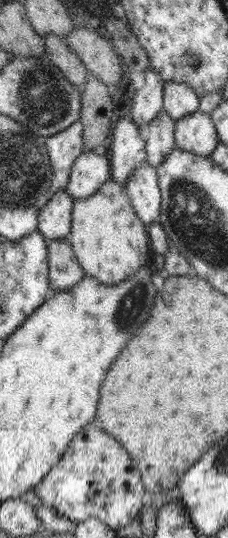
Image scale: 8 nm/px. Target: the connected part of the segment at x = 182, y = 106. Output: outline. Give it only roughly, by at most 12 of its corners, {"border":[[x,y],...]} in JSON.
{"border":[[180,81],[164,84],[163,111],[174,121],[198,111],[200,96]]}

